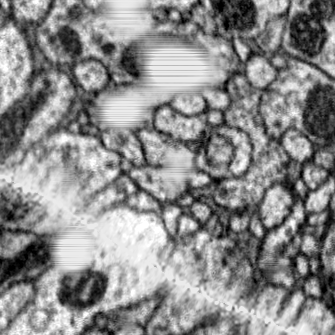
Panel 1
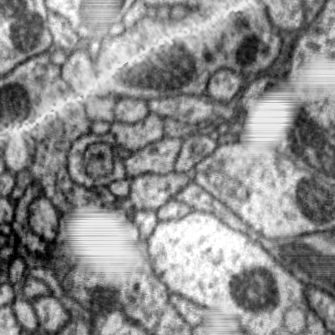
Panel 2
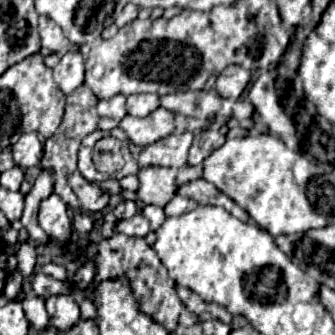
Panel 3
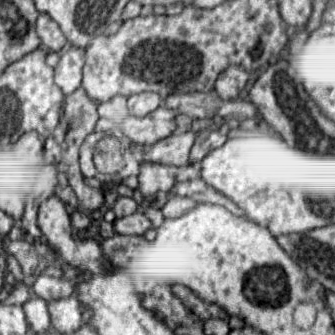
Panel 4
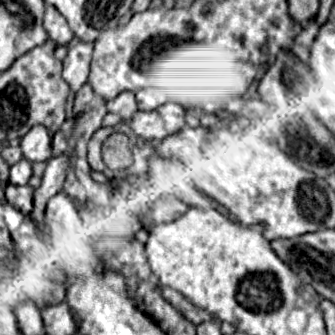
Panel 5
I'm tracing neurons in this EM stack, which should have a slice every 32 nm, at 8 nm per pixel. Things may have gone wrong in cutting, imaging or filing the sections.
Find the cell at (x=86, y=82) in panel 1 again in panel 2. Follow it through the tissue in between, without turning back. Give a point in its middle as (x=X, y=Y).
(x=222, y=87)

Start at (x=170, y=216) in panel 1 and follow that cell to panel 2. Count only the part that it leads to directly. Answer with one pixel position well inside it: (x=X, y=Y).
(x=146, y=221)

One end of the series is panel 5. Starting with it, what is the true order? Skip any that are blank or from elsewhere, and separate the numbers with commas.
5, 4, 3, 2, 1

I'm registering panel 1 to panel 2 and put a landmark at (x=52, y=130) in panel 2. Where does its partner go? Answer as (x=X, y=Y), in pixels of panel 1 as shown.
(x=264, y=123)

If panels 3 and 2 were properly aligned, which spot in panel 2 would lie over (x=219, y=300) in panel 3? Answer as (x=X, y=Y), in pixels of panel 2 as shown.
(x=210, y=305)

